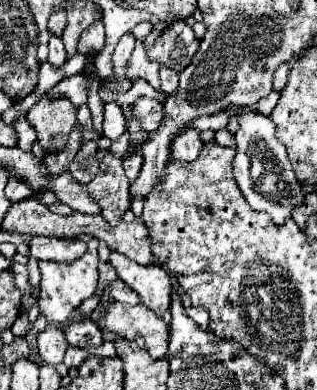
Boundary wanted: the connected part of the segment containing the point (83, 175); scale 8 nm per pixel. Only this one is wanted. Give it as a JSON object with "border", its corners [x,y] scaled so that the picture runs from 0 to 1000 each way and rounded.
{"border":[[[290,359],[265,364],[259,379],[252,379],[252,390],[240,395],[240,405],[227,410],[227,421],[221,421],[221,431],[215,431],[221,446],[227,446],[252,472],[278,472],[278,467],[303,451],[303,441],[309,441],[303,385],[309,385],[303,364],[290,364]]]}

